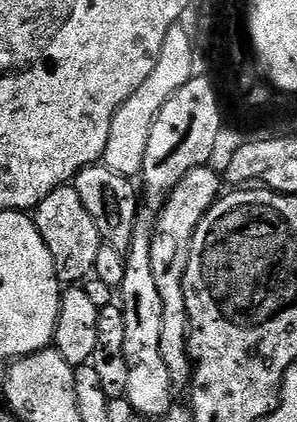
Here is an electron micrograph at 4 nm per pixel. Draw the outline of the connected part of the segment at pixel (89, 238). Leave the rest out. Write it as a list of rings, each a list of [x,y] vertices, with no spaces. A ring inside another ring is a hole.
[[[67,183],[53,189],[33,210],[32,216],[40,231],[40,239],[44,239],[44,247],[48,247],[48,255],[52,255],[59,282],[66,287],[85,282],[93,274],[96,255],[100,255],[100,247],[104,243],[104,234],[96,227],[96,223],[92,223],[92,215],[88,215],[88,207],[80,203],[80,195],[74,190],[73,184]]]

